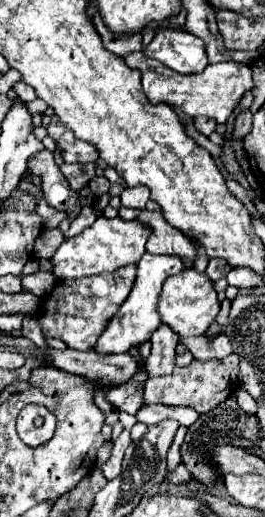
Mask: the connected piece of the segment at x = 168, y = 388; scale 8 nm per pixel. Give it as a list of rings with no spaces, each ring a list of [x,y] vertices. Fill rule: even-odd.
[[[235,353],[227,355],[225,359],[209,359],[205,363],[193,359],[193,363],[189,363],[187,367],[175,367],[173,375],[147,379],[145,403],[185,405],[185,407],[193,407],[197,413],[207,413],[239,387],[237,373],[239,373],[239,357]]]

